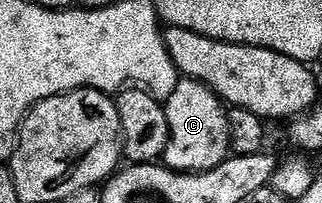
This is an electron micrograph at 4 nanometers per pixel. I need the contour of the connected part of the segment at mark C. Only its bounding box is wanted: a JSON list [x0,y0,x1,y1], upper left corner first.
[164,79,230,173]

